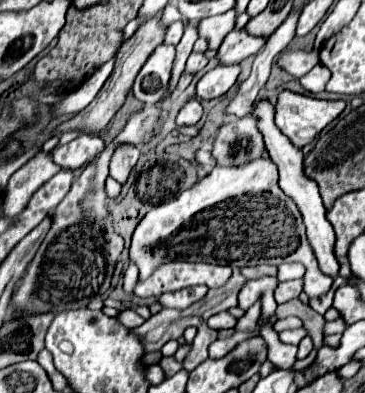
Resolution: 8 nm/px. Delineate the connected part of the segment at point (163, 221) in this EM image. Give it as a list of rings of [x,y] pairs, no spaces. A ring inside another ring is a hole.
[[[264,159],[242,167],[214,167],[176,199],[148,211],[134,229],[130,261],[138,267],[140,281],[170,261],[200,261],[230,267],[296,261],[306,267],[302,281],[304,293],[310,299],[322,297],[332,287],[332,279],[318,269],[296,203],[280,193],[278,169],[272,163],[264,163]]]

